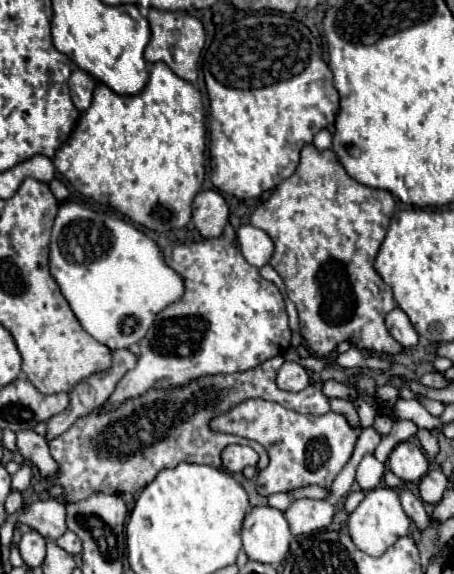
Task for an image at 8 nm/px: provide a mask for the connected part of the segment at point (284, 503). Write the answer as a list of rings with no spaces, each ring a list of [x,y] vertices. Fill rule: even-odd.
[[[273,494],[273,496],[269,498],[269,506],[277,508],[277,510],[281,510],[281,512],[285,512],[291,502],[293,502],[293,498],[291,498],[289,494]]]

